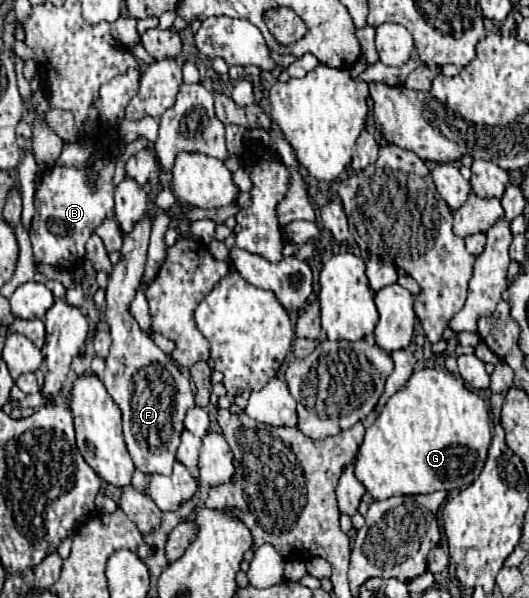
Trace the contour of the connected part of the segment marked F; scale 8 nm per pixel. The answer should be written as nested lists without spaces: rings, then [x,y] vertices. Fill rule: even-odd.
[[[147,214],[143,218],[143,222],[139,222],[135,226],[135,230],[125,236],[123,248],[121,248],[121,262],[117,266],[113,266],[113,274],[109,276],[107,296],[105,296],[105,316],[107,316],[107,324],[109,324],[109,332],[111,332],[111,352],[105,360],[105,376],[103,376],[103,384],[109,392],[109,396],[113,398],[113,402],[121,410],[123,436],[125,436],[127,450],[133,458],[133,464],[135,464],[137,470],[141,470],[147,476],[151,476],[151,474],[171,474],[171,468],[177,462],[175,454],[177,454],[177,448],[179,448],[179,436],[185,430],[185,426],[183,426],[185,414],[195,406],[195,400],[193,400],[195,394],[191,390],[189,380],[179,372],[177,364],[171,358],[167,358],[165,352],[147,334],[143,334],[137,320],[129,312],[131,300],[135,298],[137,286],[141,284],[141,278],[143,278],[149,232],[151,232],[151,216]]]

